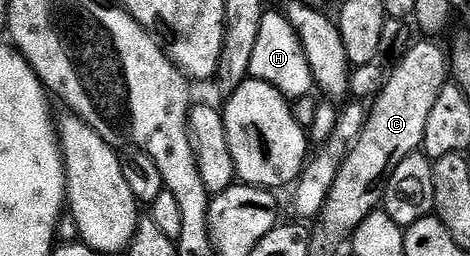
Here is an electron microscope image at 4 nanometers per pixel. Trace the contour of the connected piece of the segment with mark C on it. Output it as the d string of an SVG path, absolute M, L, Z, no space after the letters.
M433 39L418 40L402 56L394 73L385 77L382 90L369 109L366 125L358 139L350 145L350 153L344 158L336 174L336 182L322 207L320 223L326 236L349 237L369 216L375 215L382 203L380 185L404 158L415 155L421 149L424 126L428 126L428 114L436 106L440 90L448 83L448 52L433 44Z

